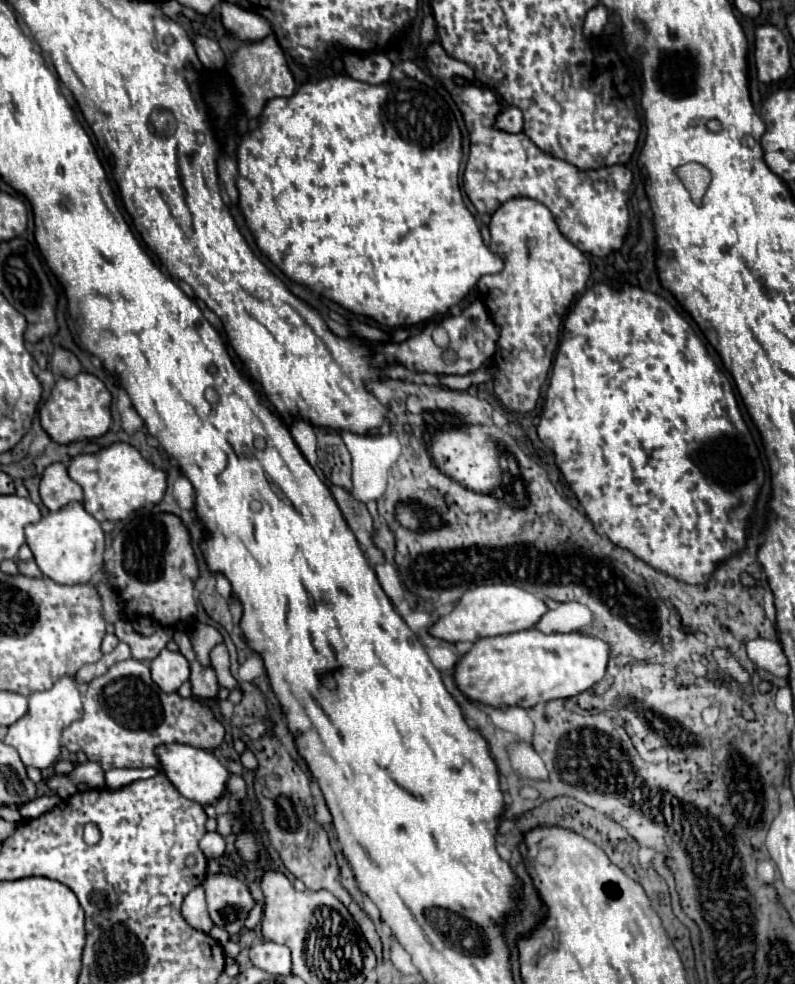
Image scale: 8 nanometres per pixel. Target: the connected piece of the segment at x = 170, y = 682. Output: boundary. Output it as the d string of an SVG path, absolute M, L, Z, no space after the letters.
M162 650L152 662L150 662L152 680L166 692L176 692L188 678L190 678L190 666L188 660L180 652Z

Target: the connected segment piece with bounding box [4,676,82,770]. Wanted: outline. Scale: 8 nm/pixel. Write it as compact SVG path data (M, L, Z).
M64 676L50 690L34 692L30 696L28 714L8 728L4 744L16 748L26 766L34 766L38 770L50 768L60 758L64 728L68 728L74 720L80 720L80 716L82 716L82 696L78 692L74 678Z

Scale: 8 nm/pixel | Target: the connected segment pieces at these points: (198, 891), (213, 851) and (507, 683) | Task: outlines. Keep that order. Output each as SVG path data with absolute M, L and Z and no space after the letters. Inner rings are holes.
M196 886L186 898L184 898L184 904L182 904L182 916L184 916L184 920L192 926L192 928L196 928L196 930L200 930L200 932L204 932L204 934L208 934L210 930L212 930L212 920L210 920L210 916L208 916L208 910L206 910L206 900L204 900L204 888L202 886Z
M206 832L204 838L200 840L200 848L202 848L202 852L206 854L208 860L220 858L224 854L224 846L226 846L224 838L218 832Z
M532 628L506 636L480 638L460 656L454 680L466 698L484 706L500 708L516 704L520 708L532 708L540 702L570 698L592 688L606 672L608 654L608 644L594 636L580 632L542 634Z

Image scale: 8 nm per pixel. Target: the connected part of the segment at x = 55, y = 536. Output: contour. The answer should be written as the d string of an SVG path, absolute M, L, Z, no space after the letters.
M80 502L64 506L60 512L50 512L36 524L28 524L26 542L44 576L58 584L88 584L98 578L104 562L104 532Z

